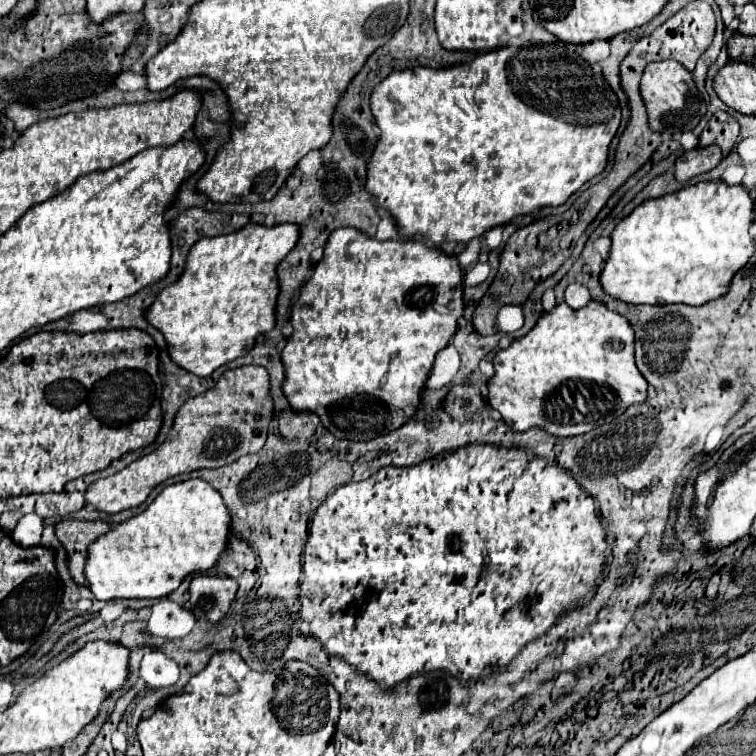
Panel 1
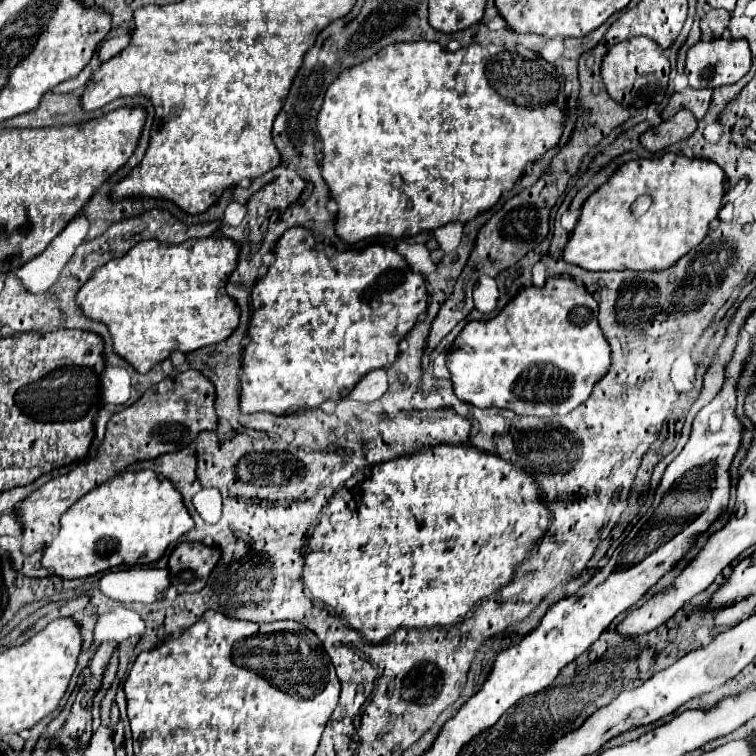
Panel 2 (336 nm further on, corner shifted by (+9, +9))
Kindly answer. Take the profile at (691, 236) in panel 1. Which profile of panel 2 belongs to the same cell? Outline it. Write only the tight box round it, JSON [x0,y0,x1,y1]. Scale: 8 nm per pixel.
[563,152,725,270]

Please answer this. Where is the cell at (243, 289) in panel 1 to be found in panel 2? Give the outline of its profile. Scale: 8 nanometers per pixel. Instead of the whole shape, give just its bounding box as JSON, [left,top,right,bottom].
[75,238,239,374]

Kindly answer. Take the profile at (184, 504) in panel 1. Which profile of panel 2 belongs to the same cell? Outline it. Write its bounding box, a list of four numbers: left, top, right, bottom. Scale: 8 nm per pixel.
[41,470,193,578]

